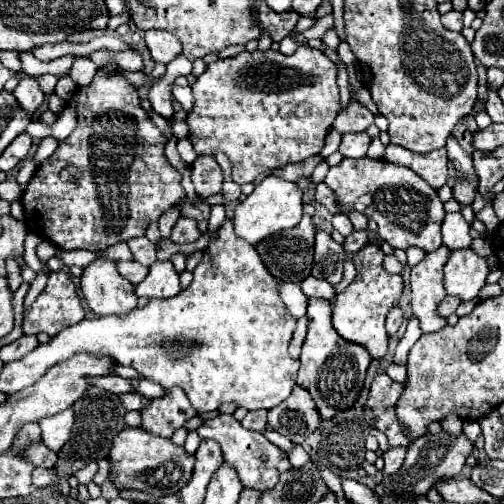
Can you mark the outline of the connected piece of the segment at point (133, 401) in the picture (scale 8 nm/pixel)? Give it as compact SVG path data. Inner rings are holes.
M122 394L120 402L124 404L126 410L140 410L148 404L148 398L142 398L140 394Z

